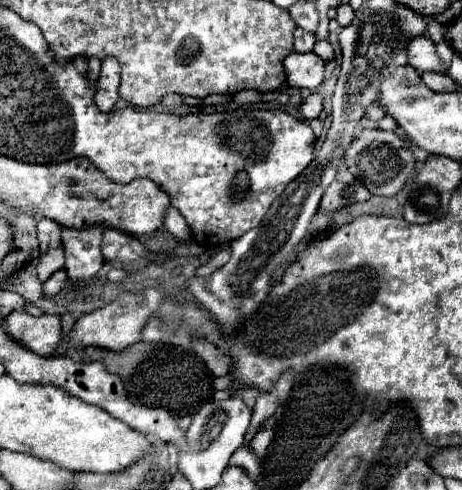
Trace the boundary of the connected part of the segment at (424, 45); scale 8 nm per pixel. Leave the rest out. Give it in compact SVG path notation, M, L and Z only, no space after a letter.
M412 38L412 44L408 44L408 64L418 72L442 72L436 46L428 38Z

